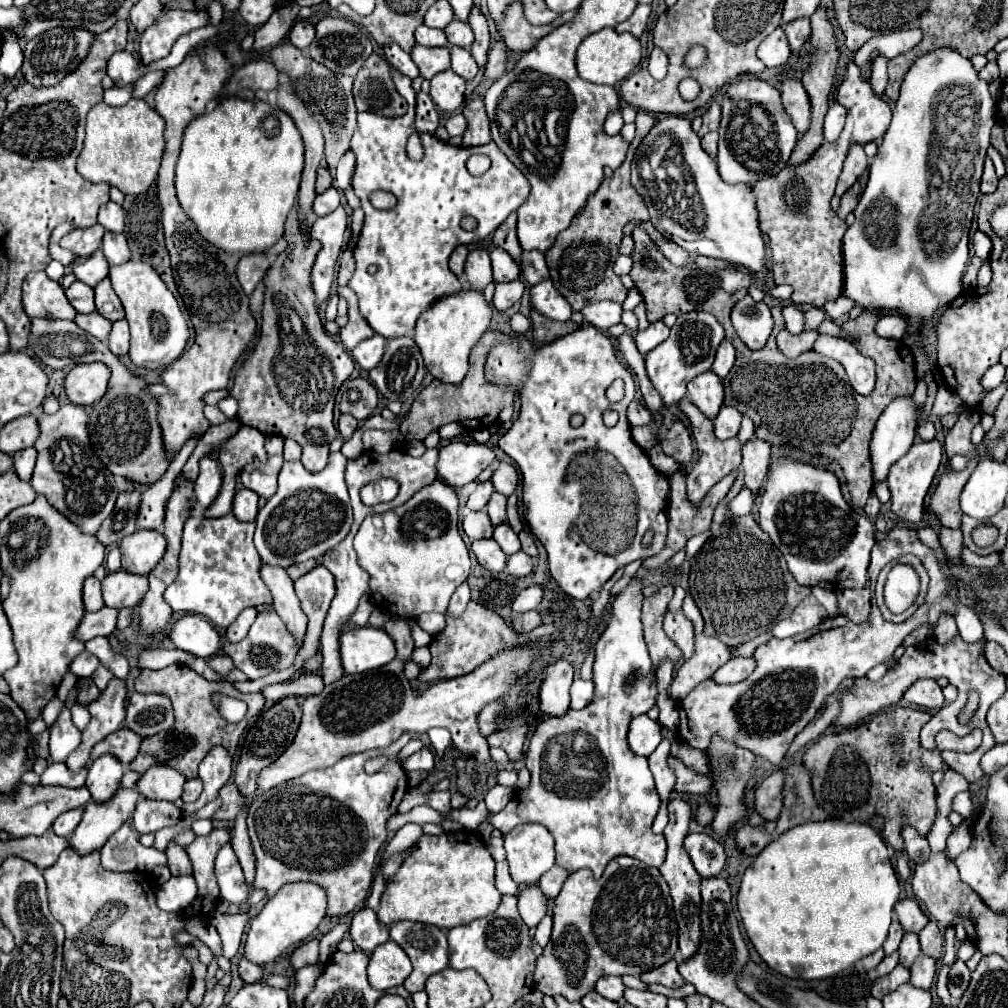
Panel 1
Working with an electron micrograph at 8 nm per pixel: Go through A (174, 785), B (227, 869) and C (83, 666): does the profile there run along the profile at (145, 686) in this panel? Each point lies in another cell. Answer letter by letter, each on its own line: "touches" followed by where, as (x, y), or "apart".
A: touches (168, 767)
B: apart
C: apart

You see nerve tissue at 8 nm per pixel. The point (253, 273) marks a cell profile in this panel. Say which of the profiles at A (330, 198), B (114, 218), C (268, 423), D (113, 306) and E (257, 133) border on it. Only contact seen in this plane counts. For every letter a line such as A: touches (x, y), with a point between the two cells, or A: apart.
A: apart
B: apart
C: touches (268, 268)
D: apart
E: touches (252, 253)

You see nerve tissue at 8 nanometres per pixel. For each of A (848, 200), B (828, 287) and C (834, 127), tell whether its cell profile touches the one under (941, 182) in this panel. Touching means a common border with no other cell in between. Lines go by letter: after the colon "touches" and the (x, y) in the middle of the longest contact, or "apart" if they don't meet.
A: touches (858, 200)
B: touches (842, 261)
C: apart

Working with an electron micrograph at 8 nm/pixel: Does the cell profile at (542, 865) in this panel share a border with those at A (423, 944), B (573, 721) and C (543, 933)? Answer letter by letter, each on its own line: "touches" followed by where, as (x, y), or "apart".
A: apart
B: touches (544, 827)
C: apart

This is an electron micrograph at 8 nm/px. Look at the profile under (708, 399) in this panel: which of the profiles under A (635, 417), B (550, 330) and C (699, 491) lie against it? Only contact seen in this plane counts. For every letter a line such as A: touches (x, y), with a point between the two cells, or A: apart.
A: apart
B: apart
C: touches (698, 408)

